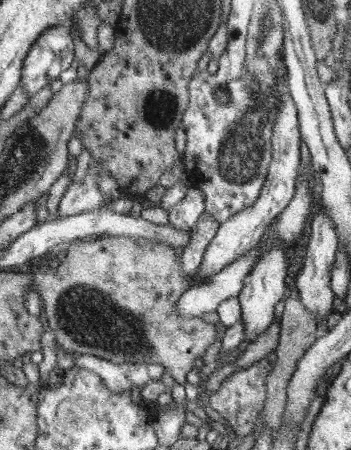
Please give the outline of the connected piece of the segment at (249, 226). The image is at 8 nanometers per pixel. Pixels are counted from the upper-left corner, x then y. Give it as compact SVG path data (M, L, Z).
M286 76L278 79L277 95L281 99L281 104L278 105L277 120L275 120L273 138L271 138L274 157L273 163L270 164L269 175L266 177L265 187L262 189L262 195L258 198L257 203L254 203L250 208L240 212L231 220L219 223L215 237L209 241L209 245L205 249L203 263L192 275L192 281L195 281L196 285L209 282L211 276L219 273L225 266L235 261L249 249L255 248L268 226L293 199L298 170L301 165L301 137L296 106L286 83Z

